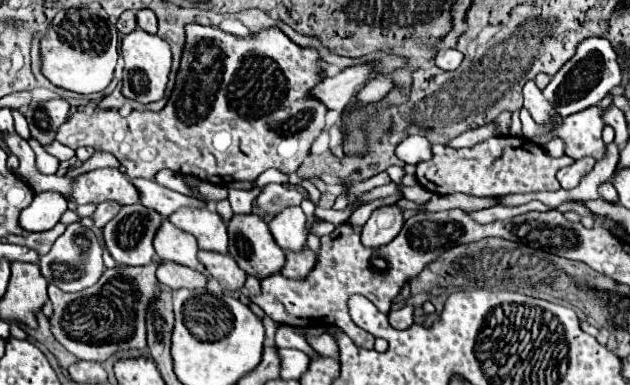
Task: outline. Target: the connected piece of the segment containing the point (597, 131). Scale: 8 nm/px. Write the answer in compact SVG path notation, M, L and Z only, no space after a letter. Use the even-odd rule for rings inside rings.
M590 107L590 109L584 109L580 113L566 117L560 129L554 129L531 141L539 146L545 146L551 139L558 137L564 141L564 153L568 157L602 159L604 149L606 149L602 141L602 129L604 129L604 123L602 123L598 107Z

